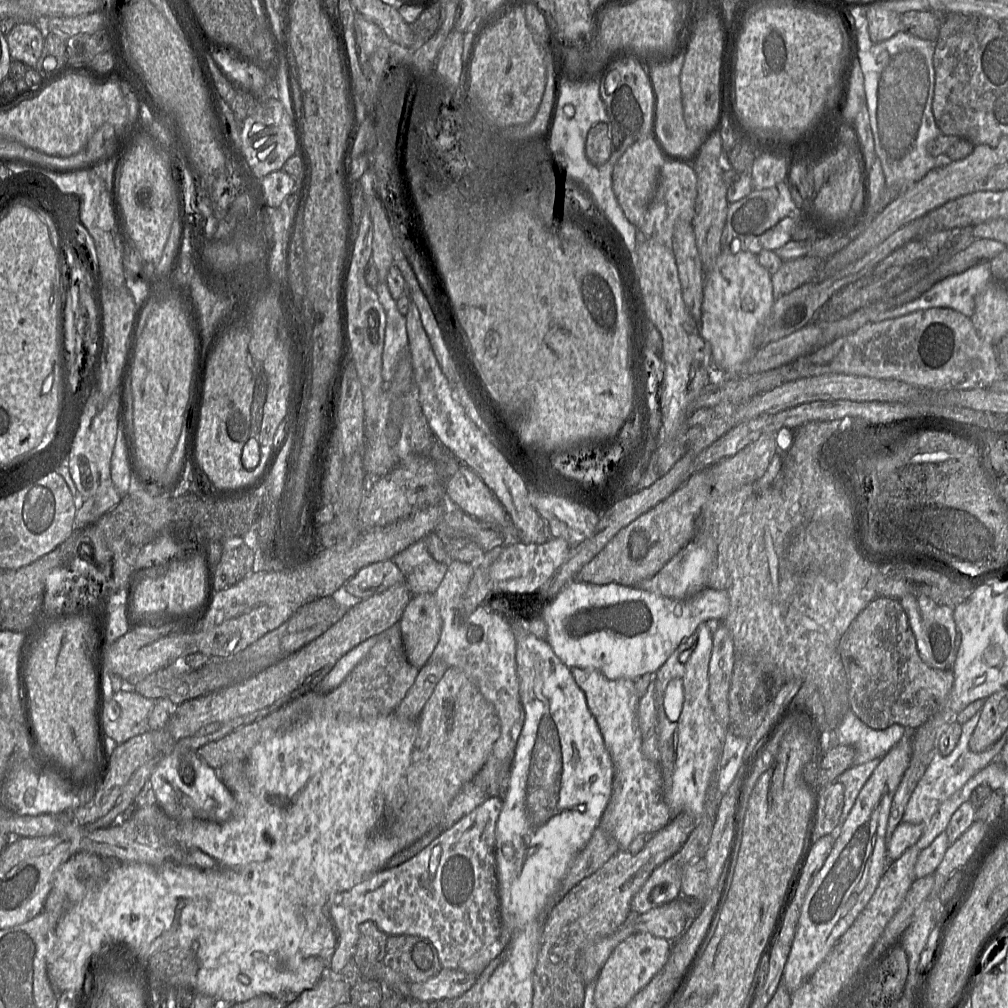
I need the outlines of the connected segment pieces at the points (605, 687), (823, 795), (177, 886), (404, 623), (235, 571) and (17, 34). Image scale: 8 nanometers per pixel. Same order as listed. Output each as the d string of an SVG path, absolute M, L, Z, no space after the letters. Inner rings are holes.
M571 668L572 675L584 692L588 708L594 716L605 746L613 763L613 790L607 808L605 809L598 827L609 832L619 843L620 850L627 850L632 840L639 835L653 835L664 828L673 818L663 789L663 775L659 763L655 763L643 753L643 738L638 725L639 698L635 681L621 678L608 679L601 672L589 668Z
M837 780L816 790L816 809L811 829L811 840L836 832L841 827L844 805L844 786Z
M318 689L299 694L276 711L278 711L278 720L281 721L282 727L274 731L266 731L252 748L246 760L246 772L251 781L250 799L238 801L232 816L223 823L199 820L177 822L180 828L180 844L185 849L199 849L214 858L217 862L215 868L199 869L175 863L154 866L104 860L94 853L80 851L57 869L44 905L44 908L63 906L64 911L56 926L55 942L47 958L48 977L57 995L66 995L76 1002L84 980L86 961L105 944L115 940L128 943L147 964L152 973L152 988L188 987L195 993L214 999L218 1005L233 1005L264 994L295 998L320 981L326 973L330 957L337 945L336 930L330 916L330 905L334 898L385 868L394 855L416 841L414 833L406 830L406 813L403 812L403 804L407 791L407 771L411 763L419 724L417 720L402 718L397 713L366 720L338 716L326 711L325 693ZM97 881L99 882L97 886L82 898L86 888Z
M413 595L397 625L409 661L418 669L423 667L439 642L442 629L442 619L434 595Z
M231 537L222 541L222 555L214 567L216 590L224 590L235 585L254 571L256 548L249 547L241 537Z
M17 22L6 35L10 57L34 68L42 53L45 31L36 23Z

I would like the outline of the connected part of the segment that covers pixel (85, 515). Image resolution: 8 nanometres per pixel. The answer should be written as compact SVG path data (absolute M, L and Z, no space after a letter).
M113 486L101 487L98 492L84 499L75 516L75 531L97 522L104 514L115 508L122 496Z

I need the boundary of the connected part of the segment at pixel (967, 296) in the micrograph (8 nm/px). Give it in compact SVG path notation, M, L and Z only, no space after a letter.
M989 262L980 263L972 266L965 271L948 276L936 282L929 290L924 292L921 296L913 301L907 302L900 306L889 308L879 313L873 322L881 322L888 319L897 318L918 310L925 310L935 307L952 308L963 315L971 318L975 311L975 297L987 285L993 281Z

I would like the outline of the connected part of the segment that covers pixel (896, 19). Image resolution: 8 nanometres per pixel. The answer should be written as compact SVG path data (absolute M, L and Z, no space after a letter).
M880 5L867 8L866 19L869 36L875 43L888 40L902 31L900 14Z

